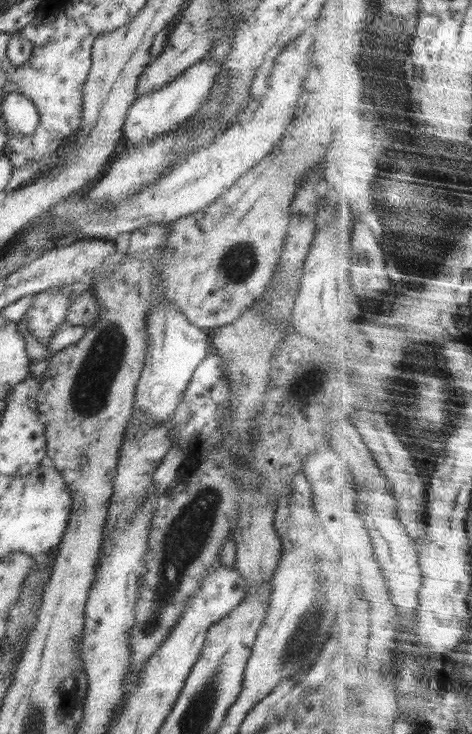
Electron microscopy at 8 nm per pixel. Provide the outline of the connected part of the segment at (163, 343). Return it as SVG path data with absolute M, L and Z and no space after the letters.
M152 297L150 307L144 317L146 334L148 334L147 345L144 349L144 369L140 376L135 391L135 406L133 407L132 420L142 421L144 425L156 425L156 421L168 425L170 416L176 411L178 404L182 401L193 373L198 368L202 359L208 354L210 347L210 335L186 319L186 315L176 307L174 301L166 297Z

